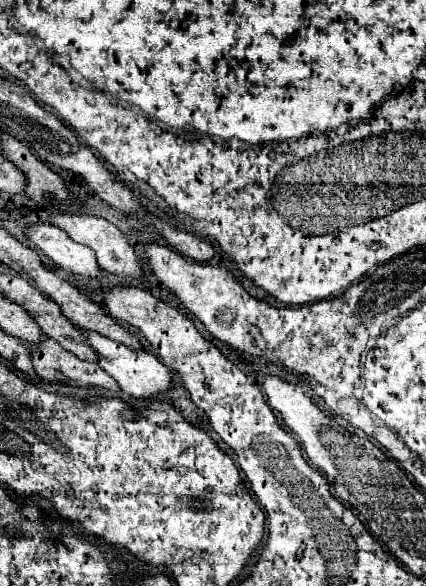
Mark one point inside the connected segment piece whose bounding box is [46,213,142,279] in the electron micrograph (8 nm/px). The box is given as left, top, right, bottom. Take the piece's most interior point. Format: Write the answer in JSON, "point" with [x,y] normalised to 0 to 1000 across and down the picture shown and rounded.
{"point":[265,430]}

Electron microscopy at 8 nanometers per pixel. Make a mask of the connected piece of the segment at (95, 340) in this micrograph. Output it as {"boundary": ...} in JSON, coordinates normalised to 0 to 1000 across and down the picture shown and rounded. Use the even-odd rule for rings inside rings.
{"boundary":[[[178,558],[178,561],[197,572],[202,585],[225,599],[225,606],[230,606],[225,619],[277,654],[277,660],[291,674],[310,674],[310,677],[329,677],[329,681],[362,681],[362,674],[394,664],[399,647],[404,647],[404,633],[394,633],[357,602],[305,596],[305,592],[296,592],[277,582],[263,582],[225,565],[207,565],[207,561],[197,565],[188,558]]]}

